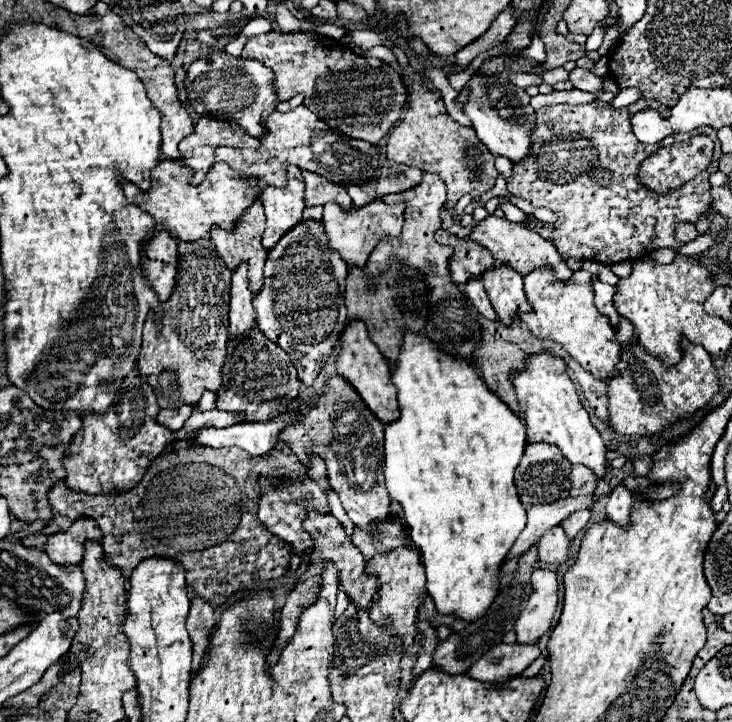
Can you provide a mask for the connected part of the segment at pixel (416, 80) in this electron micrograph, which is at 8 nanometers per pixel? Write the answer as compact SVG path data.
M405 67L405 87L409 91L409 107L405 109L407 117L393 127L387 137L387 159L411 167L419 167L427 173L437 173L439 179L447 185L445 209L451 209L455 223L461 223L459 215L453 211L457 201L463 195L479 199L483 193L493 189L497 181L495 157L479 141L473 127L463 127L453 121L443 105L443 99L433 91L427 91L419 73L413 67Z

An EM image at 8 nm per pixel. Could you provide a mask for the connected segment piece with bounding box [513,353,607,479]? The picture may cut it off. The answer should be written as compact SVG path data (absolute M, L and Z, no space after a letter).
M549 353L527 357L527 369L513 375L513 385L521 405L521 419L527 425L527 443L553 443L571 465L585 465L597 479L603 479L607 475L607 447L577 397L575 385L567 375L567 365Z

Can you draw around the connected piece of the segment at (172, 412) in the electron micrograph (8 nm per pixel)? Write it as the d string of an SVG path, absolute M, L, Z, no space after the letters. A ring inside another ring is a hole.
M179 407L179 409L161 409L159 411L159 421L161 425L165 425L171 431L179 431L183 427L183 423L189 419L189 415L193 413L191 407Z

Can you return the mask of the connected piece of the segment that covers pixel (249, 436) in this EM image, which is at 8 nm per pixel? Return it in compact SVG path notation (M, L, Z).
M285 415L283 419L277 417L259 425L239 423L225 429L203 429L195 435L195 441L207 447L241 447L251 455L265 455L275 449L281 429L293 423L295 419L291 415Z

